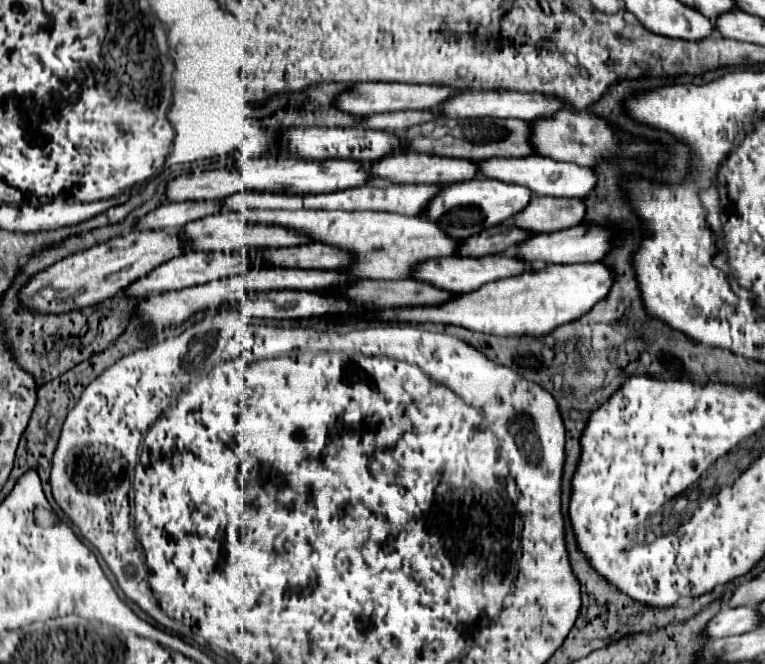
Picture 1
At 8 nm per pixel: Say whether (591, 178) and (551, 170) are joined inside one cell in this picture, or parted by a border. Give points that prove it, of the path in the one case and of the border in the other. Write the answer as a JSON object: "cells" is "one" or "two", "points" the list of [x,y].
{"cells":"one","points":[[558,167]]}

